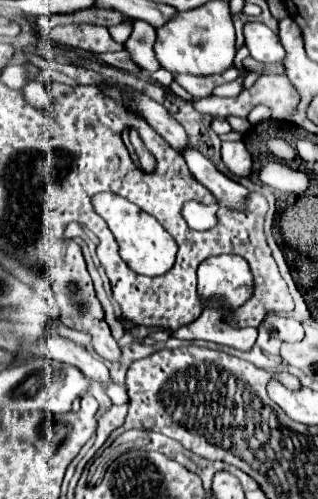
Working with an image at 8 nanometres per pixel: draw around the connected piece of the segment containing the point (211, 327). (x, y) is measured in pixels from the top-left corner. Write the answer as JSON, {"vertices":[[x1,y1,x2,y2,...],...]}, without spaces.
{"vertices":[[234,254,206,258,198,266,198,294,200,294,200,300,204,302,204,310,200,318,194,324,176,330,172,336,180,340,208,340,208,342,224,344,236,350,250,350,256,342,258,330,256,328,232,328,222,322,222,314,226,310,232,310,244,304,252,294,252,276,250,276,248,262,244,262,240,256,234,256]]}

